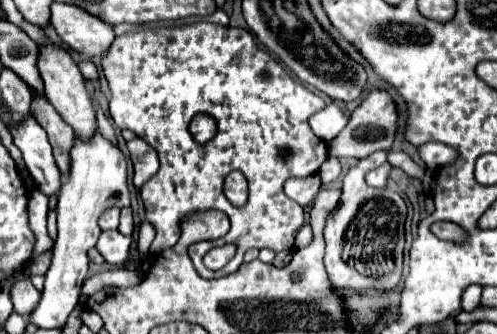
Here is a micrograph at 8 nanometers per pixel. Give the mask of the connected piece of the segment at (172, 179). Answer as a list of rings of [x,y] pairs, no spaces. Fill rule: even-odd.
[[[195,22],[173,28],[163,26],[117,36],[109,52],[103,56],[101,66],[113,94],[109,112],[115,124],[135,132],[159,152],[159,172],[141,186],[145,218],[157,232],[151,244],[151,254],[159,254],[161,250],[175,246],[181,234],[179,220],[187,214],[203,210],[221,210],[230,220],[230,230],[223,240],[201,241],[188,248],[193,265],[203,278],[221,278],[225,274],[237,272],[243,262],[243,254],[249,248],[271,248],[275,252],[293,248],[295,234],[305,222],[305,212],[297,202],[285,196],[283,184],[293,176],[303,178],[317,174],[329,156],[327,142],[311,134],[309,126],[309,116],[325,106],[317,94],[297,82],[269,52],[261,50],[251,32],[209,22]],[[195,114],[209,114],[217,122],[217,134],[207,144],[199,144],[191,138],[189,124]],[[233,170],[243,172],[249,180],[249,202],[243,208],[235,208],[223,194],[223,178]],[[229,242],[237,244],[235,258],[225,268],[211,272],[203,263],[205,254],[213,247],[225,246]]]

